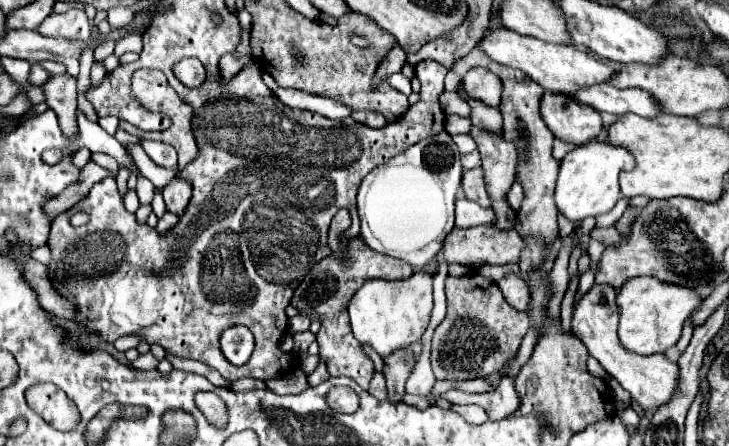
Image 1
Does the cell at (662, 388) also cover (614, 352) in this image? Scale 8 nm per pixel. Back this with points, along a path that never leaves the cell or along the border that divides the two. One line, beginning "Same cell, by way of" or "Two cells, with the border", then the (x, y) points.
Same cell, by way of (653, 387)

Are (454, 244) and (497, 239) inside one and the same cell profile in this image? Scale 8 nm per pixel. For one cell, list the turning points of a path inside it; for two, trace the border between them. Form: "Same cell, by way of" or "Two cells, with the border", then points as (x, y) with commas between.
Same cell, by way of (476, 241)

